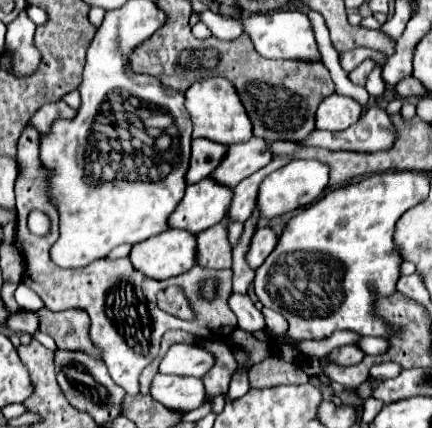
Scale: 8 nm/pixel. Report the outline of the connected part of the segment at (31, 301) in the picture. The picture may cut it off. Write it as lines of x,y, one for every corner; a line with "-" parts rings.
18,285
18,289
16,289
16,301
26,311
38,311
38,309
44,307
42,299
30,287
26,287
26,285

